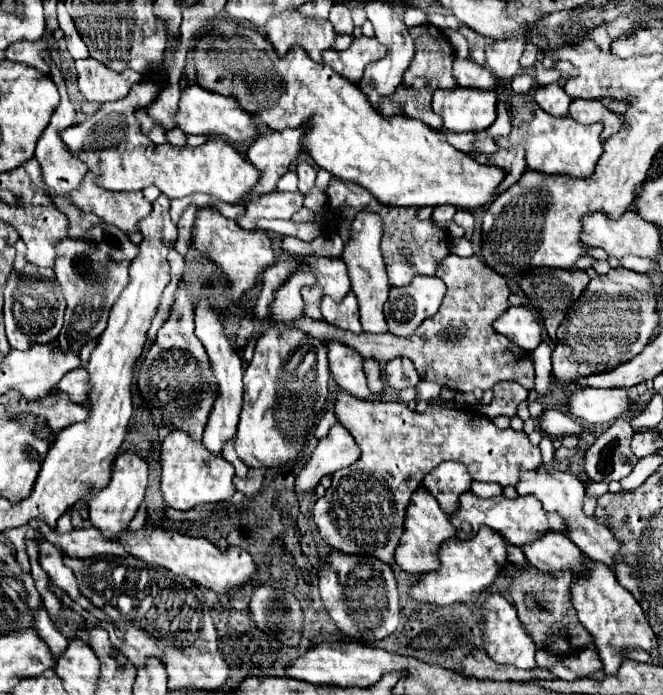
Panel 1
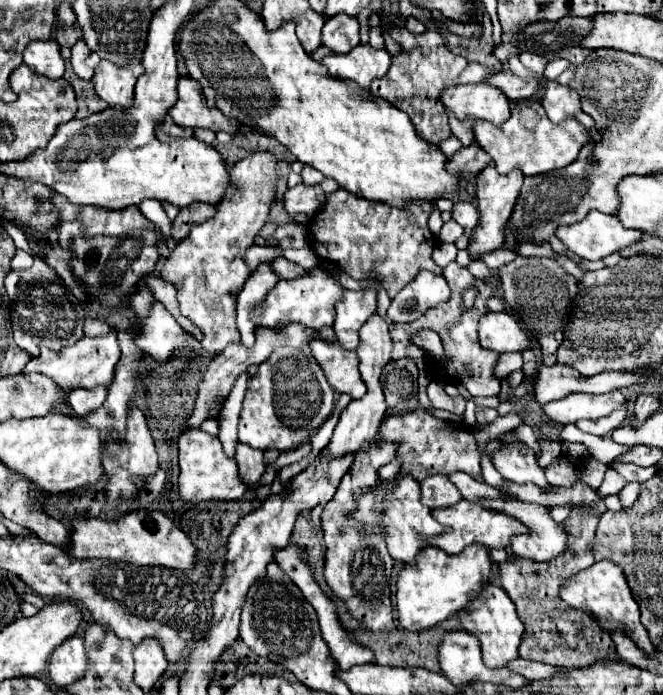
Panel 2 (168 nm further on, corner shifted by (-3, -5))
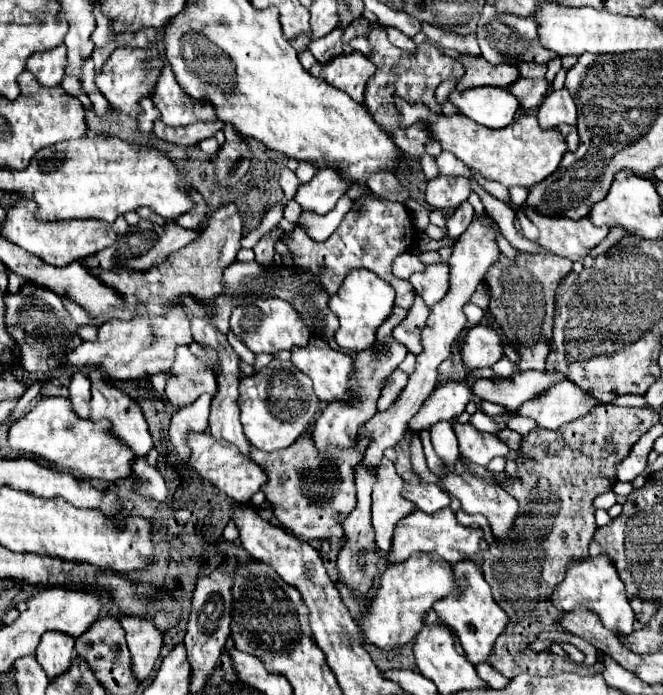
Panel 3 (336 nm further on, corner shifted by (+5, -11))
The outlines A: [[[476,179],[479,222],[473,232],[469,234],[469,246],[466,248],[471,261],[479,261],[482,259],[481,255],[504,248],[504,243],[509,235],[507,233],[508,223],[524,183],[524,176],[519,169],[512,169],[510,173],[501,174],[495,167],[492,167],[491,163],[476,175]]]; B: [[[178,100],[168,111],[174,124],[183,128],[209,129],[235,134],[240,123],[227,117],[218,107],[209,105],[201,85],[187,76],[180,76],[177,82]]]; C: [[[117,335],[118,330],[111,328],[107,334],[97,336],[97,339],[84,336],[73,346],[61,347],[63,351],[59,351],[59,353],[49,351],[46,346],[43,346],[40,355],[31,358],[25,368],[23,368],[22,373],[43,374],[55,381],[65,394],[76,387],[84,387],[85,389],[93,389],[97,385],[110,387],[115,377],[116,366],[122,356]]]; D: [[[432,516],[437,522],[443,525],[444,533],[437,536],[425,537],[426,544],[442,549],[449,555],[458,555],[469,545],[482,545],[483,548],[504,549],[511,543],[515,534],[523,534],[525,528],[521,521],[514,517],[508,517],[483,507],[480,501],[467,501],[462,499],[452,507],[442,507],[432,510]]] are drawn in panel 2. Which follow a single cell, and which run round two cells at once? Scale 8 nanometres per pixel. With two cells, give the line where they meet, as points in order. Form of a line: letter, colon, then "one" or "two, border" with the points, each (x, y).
A: one
B: one
C: one
D: one

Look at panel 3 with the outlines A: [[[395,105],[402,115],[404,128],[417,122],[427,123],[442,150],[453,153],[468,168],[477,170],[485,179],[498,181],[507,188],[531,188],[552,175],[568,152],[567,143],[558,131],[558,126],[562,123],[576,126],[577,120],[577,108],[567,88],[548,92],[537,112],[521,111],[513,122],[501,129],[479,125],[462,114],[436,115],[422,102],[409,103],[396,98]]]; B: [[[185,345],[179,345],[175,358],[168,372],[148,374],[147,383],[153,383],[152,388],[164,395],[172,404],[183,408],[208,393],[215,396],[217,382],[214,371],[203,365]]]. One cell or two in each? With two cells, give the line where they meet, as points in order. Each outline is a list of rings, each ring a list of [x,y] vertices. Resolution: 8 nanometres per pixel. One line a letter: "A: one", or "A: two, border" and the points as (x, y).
A: two, border (535, 113), (538, 124), (544, 129), (553, 126), (557, 127)
B: one

